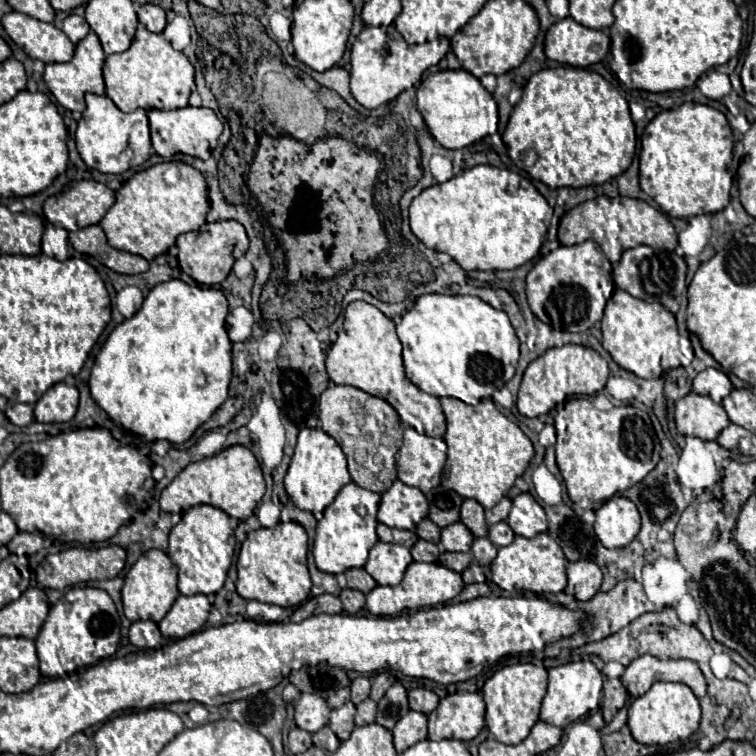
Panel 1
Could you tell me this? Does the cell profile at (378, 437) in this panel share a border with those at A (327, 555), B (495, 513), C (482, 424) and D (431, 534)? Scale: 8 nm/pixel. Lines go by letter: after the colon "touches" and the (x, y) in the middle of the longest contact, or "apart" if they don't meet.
A: touches (365, 487)
B: apart
C: apart
D: apart

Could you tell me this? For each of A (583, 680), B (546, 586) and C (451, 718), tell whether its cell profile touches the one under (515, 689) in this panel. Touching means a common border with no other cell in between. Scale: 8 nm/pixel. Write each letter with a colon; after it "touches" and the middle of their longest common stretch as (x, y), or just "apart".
A: touches (543, 696)
B: apart
C: touches (485, 708)

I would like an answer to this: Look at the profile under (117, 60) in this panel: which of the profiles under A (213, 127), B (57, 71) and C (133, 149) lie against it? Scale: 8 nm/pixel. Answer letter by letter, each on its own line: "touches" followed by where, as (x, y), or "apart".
A: touches (168, 109)
B: touches (102, 75)
C: touches (121, 109)

